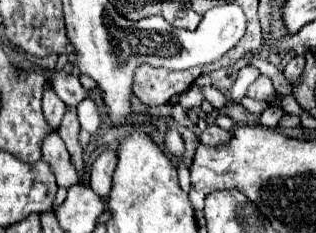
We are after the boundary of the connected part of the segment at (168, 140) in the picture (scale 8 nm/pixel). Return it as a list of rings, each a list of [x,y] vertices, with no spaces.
[[[169,129],[167,131],[167,135],[165,135],[165,149],[171,153],[171,155],[175,155],[175,157],[181,157],[183,155],[183,139],[181,139],[181,135],[175,131],[175,129]]]

